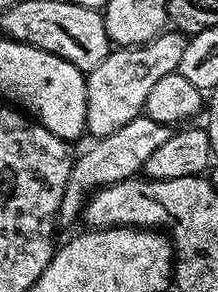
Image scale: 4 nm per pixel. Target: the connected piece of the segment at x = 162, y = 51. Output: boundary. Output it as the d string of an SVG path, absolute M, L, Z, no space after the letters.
M169 29L150 43L144 43L138 47L117 47L110 50L109 55L103 57L103 61L99 61L99 65L95 65L95 69L91 69L85 76L85 84L87 85L86 132L90 136L93 134L93 137L102 139L115 133L115 129L119 129L122 125L127 125L127 121L135 121L135 117L142 115L152 87L163 77L172 75L177 71L179 61L183 57L185 40L186 36L182 32Z

